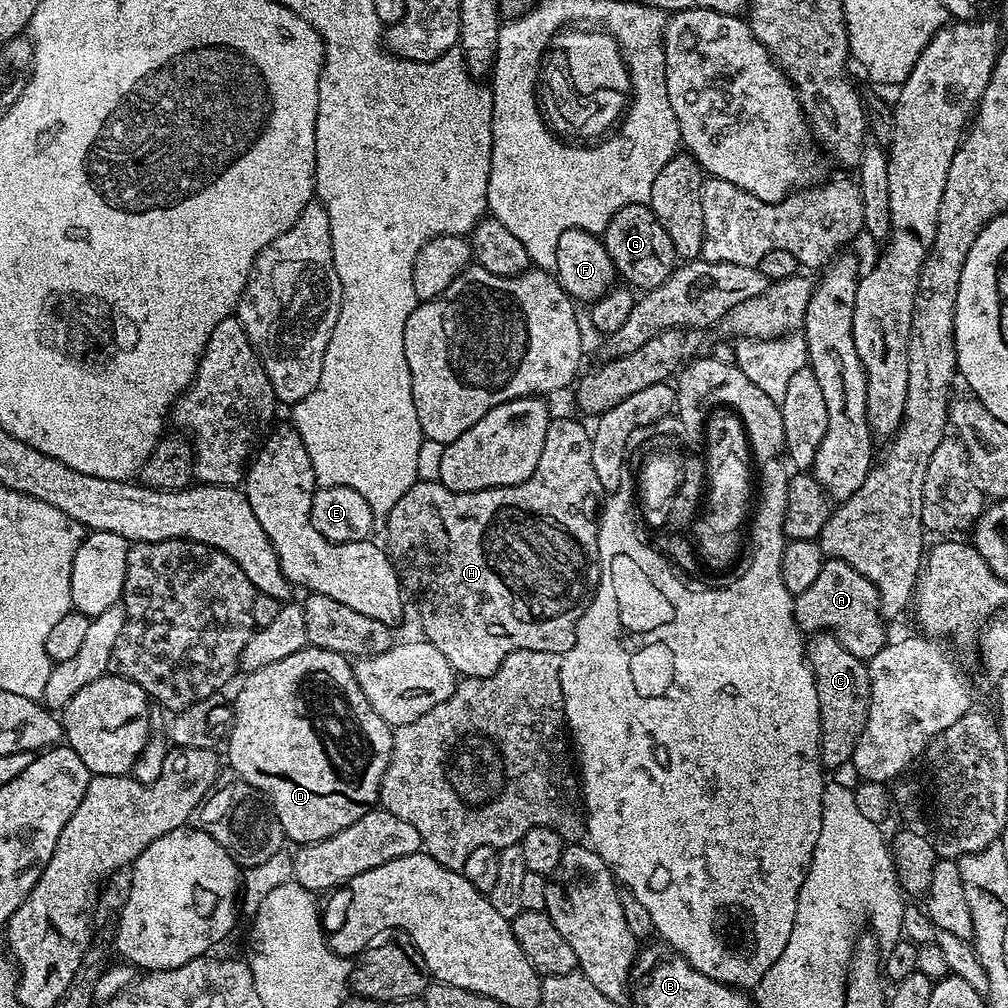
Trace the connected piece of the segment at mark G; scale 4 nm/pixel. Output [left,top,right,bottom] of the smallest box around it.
[602,204,678,290]

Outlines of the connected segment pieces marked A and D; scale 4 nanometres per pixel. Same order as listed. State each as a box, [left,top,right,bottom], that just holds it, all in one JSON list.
[[794,559,890,661],[226,647,393,846]]

